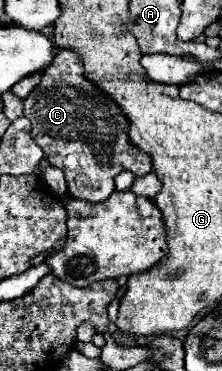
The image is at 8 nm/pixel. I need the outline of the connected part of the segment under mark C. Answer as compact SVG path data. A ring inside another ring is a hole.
M72 50L56 52L54 64L50 64L46 72L42 72L42 82L30 92L30 96L26 96L24 116L32 122L34 142L44 150L44 156L50 160L52 166L64 170L68 180L68 192L72 198L80 198L86 202L102 202L114 192L114 178L122 170L132 170L136 176L148 174L152 170L150 158L130 148L126 116L104 92L100 92L84 78L84 68Z

